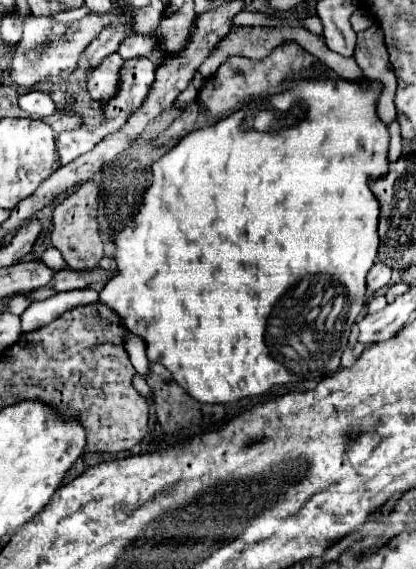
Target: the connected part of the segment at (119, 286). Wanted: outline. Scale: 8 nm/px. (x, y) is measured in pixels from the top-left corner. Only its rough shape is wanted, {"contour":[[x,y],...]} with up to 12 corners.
{"contour":[[300,79],[152,165],[102,303],[200,403],[296,383],[360,313],[380,83]]}

